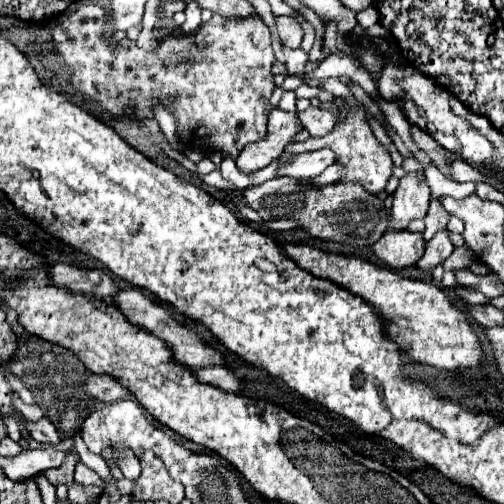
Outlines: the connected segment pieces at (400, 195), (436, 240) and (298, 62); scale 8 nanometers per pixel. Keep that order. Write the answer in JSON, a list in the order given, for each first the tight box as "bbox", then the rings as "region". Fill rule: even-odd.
[{"bbox":[390,174,430,232],"region":[[[408,174],[400,180],[398,190],[394,192],[394,204],[390,210],[390,226],[400,232],[406,230],[412,220],[422,220],[428,212],[430,188],[426,182],[420,182],[414,174]]]},{"bbox":[416,230,454,272],"region":[[[448,230],[438,232],[428,244],[426,244],[426,252],[420,258],[420,262],[416,264],[422,272],[432,272],[438,264],[442,264],[450,254],[452,254],[454,246],[448,238]]]},{"bbox":[282,48,308,74],"region":[[[282,48],[284,56],[288,58],[288,74],[304,74],[304,66],[308,62],[308,56],[302,48]]]}]

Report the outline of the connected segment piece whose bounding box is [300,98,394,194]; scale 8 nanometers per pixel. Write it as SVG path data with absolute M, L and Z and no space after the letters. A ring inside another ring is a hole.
M334 98L332 102L323 102L320 108L337 115L336 128L332 132L328 132L324 138L310 138L310 140L306 140L306 144L302 142L304 148L300 148L300 152L330 148L336 154L336 158L340 158L340 166L344 168L342 170L342 182L358 182L364 188L368 188L368 192L372 192L372 194L382 192L388 178L392 176L394 162L392 162L390 152L376 140L366 113L361 109L350 107L344 98ZM370 170L374 170L374 172L370 172Z

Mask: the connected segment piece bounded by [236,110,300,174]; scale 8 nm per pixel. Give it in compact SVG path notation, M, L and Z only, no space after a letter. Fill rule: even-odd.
M274 110L268 118L266 136L256 144L248 144L236 158L238 170L244 174L250 174L266 168L272 160L276 160L284 152L290 138L300 130L298 124L300 122L296 122L296 114Z

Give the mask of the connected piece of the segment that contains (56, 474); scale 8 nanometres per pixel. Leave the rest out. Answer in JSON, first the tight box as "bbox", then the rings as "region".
{"bbox":[44,450,78,486],"region":[[[70,450],[66,458],[68,458],[68,460],[64,460],[60,468],[46,470],[46,472],[44,472],[46,478],[48,478],[54,486],[58,486],[58,484],[70,486],[70,484],[74,482],[74,468],[76,468],[76,464],[78,464],[78,454],[76,454],[74,450]]]}

